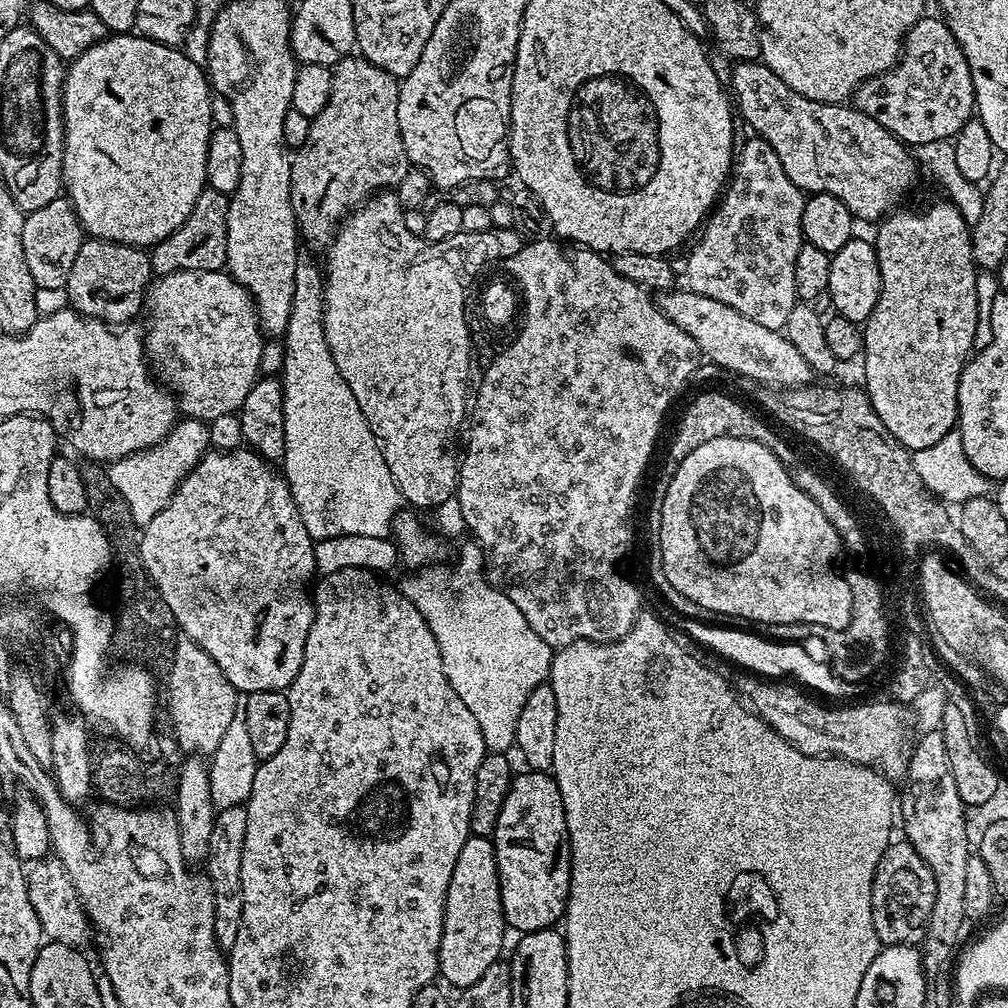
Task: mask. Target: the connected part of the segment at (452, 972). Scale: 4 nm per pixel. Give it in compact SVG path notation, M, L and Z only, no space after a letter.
M471 835L466 846L462 846L462 854L458 854L458 862L454 862L454 874L450 874L450 886L446 890L442 942L438 950L443 983L463 990L478 982L478 978L501 959L504 932L496 851L489 837Z

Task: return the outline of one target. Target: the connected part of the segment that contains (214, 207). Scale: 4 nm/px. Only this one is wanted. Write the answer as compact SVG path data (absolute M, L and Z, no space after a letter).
M204 187L190 210L190 218L174 230L161 244L151 249L152 270L157 277L175 272L218 272L227 265L226 218L228 217L229 193Z

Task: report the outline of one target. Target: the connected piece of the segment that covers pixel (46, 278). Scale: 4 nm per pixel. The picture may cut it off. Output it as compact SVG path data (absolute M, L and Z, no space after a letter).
M61 198L42 206L42 210L34 210L24 217L22 226L22 251L26 254L26 266L30 266L30 278L34 278L37 288L63 288L70 278L70 266L74 266L74 258L84 244L86 233L80 226L80 219L72 209L72 201Z

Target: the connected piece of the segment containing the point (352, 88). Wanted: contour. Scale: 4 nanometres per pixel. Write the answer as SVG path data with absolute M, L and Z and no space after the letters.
M359 54L347 56L332 68L330 102L322 111L311 117L310 134L301 148L291 157L290 202L299 235L308 244L327 246L332 243L336 229L349 212L360 207L370 196L381 190L392 190L406 177L410 165L402 142L402 130L398 130L397 77L374 66Z

